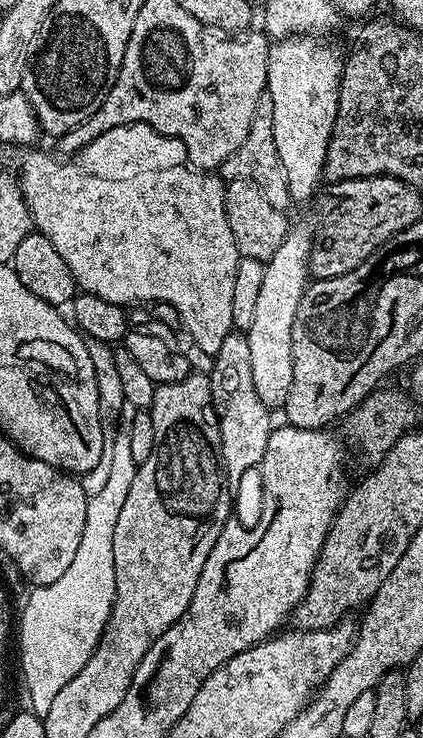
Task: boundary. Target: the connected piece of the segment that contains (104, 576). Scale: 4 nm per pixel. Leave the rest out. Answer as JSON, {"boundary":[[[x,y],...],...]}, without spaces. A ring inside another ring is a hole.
{"boundary":[[[124,418],[116,425],[111,437],[110,462],[106,482],[102,491],[88,497],[86,506],[86,527],[82,529],[82,542],[78,542],[78,551],[74,554],[70,567],[55,582],[42,584],[31,589],[28,601],[24,604],[24,613],[18,616],[18,636],[20,632],[20,672],[24,675],[24,688],[28,691],[31,711],[43,718],[46,710],[54,703],[54,697],[62,691],[62,686],[86,666],[88,659],[96,648],[104,628],[108,624],[108,615],[116,597],[116,579],[114,578],[114,525],[118,522],[118,514],[126,502],[126,494],[130,491],[130,482],[134,482],[137,464],[130,451],[131,419]]]}

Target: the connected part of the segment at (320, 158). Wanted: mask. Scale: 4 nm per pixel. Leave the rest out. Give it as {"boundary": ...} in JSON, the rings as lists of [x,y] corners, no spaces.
{"boundary":[[[301,34],[298,36],[287,36],[284,40],[277,40],[269,47],[268,50],[268,87],[266,95],[270,98],[270,102],[274,102],[274,146],[278,150],[278,162],[282,162],[282,170],[286,172],[286,182],[288,189],[292,195],[293,201],[299,200],[311,201],[317,195],[318,189],[322,184],[324,175],[324,163],[326,162],[326,150],[328,143],[332,137],[334,130],[334,122],[338,114],[338,106],[340,105],[340,93],[342,91],[342,77],[344,74],[344,60],[342,52],[336,48],[331,48],[328,44],[323,44],[323,39],[317,38],[312,34]]]}

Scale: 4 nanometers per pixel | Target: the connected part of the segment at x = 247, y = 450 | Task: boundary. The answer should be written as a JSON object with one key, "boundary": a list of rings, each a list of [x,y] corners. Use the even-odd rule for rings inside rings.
{"boundary":[[[233,331],[216,356],[211,357],[212,401],[220,427],[220,458],[229,481],[240,480],[247,468],[259,469],[266,442],[273,428],[268,417],[270,409],[254,391],[254,376],[250,374],[250,342],[247,335]]]}

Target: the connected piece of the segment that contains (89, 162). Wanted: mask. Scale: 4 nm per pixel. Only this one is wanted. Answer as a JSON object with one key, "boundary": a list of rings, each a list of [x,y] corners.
{"boundary":[[[134,122],[114,126],[114,130],[106,130],[106,134],[98,134],[94,142],[79,149],[78,167],[85,176],[102,178],[105,182],[116,182],[126,177],[141,177],[143,174],[159,171],[183,171],[190,165],[186,146],[178,138],[163,136],[149,124]]]}

